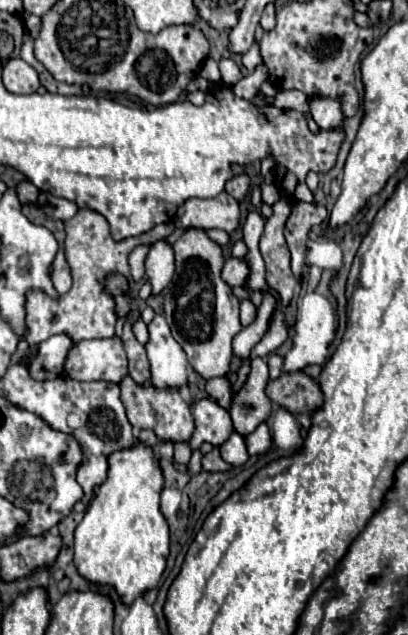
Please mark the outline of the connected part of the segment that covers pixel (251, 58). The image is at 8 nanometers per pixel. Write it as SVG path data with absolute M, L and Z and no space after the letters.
M254 44L254 46L244 54L244 66L248 68L248 72L252 72L260 62L262 62L262 58L260 58L260 46Z

